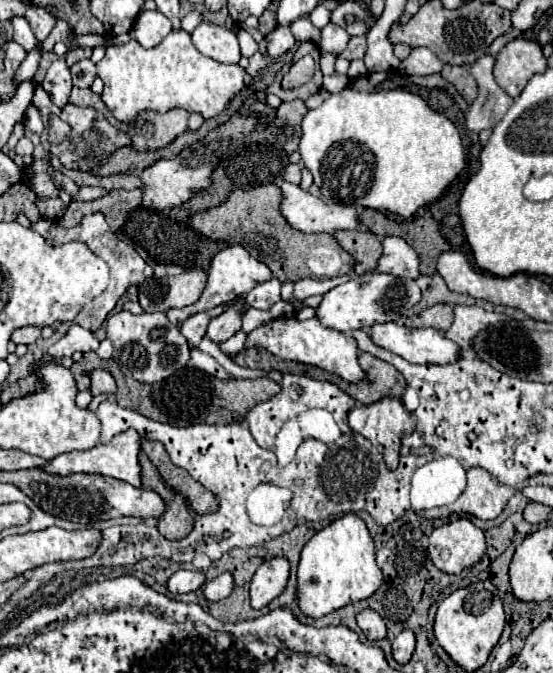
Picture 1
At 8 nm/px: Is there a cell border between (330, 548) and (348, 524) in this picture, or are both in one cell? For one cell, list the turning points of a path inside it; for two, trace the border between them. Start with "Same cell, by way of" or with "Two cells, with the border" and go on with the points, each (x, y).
Same cell, by way of (330, 550), (355, 540)

